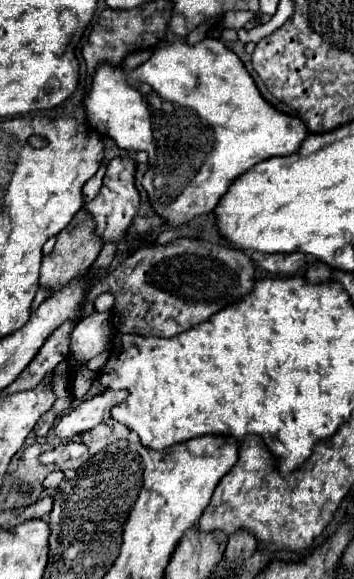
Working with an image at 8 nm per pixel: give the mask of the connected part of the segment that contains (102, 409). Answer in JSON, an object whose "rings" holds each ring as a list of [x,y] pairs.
{"rings":[[[106,390],[94,398],[84,400],[82,404],[78,404],[74,410],[70,410],[68,414],[64,414],[56,426],[54,426],[54,434],[60,440],[68,440],[72,436],[78,436],[86,430],[92,430],[94,426],[98,426],[100,422],[104,422],[106,418],[110,418],[110,410],[112,406],[120,404],[122,400],[126,400],[128,392],[120,390]]]}

